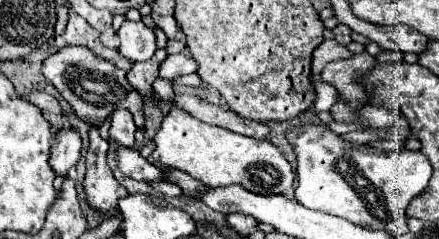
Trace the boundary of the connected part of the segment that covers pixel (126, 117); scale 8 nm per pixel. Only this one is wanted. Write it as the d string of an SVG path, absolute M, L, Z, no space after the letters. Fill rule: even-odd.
M118 109L112 113L112 127L110 127L110 139L124 147L132 147L136 141L136 125L132 121L130 111Z

